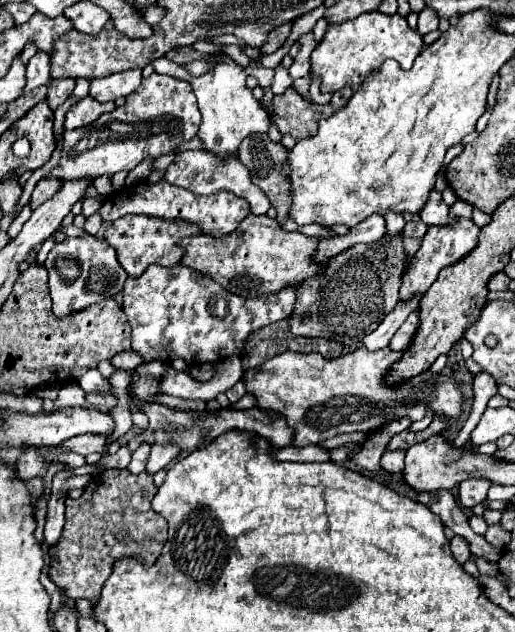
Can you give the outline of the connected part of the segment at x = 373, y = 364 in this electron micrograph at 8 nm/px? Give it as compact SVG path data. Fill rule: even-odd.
M361 346L355 352L349 352L345 356L339 356L335 360L327 360L319 356L317 352L311 354L301 354L301 352L285 352L279 356L273 356L271 360L263 362L259 368L245 370L243 372L243 384L247 388L247 394L255 398L255 408L267 412L269 416L281 414L287 422L287 426L293 430L293 444L295 446L309 446L317 444L321 440L327 440L337 434L345 432L371 432L377 430L393 420L399 420L401 416L409 416L411 420L421 420L425 408L431 408L439 416L449 416L449 418L459 418L461 406L463 406L463 396L457 388L457 384L447 378L445 374L431 374L429 370L407 380L405 384L399 386L387 386L385 384L385 374L389 372L391 364L397 362L403 356L403 352L393 352L389 348L381 348L377 352L367 350Z

